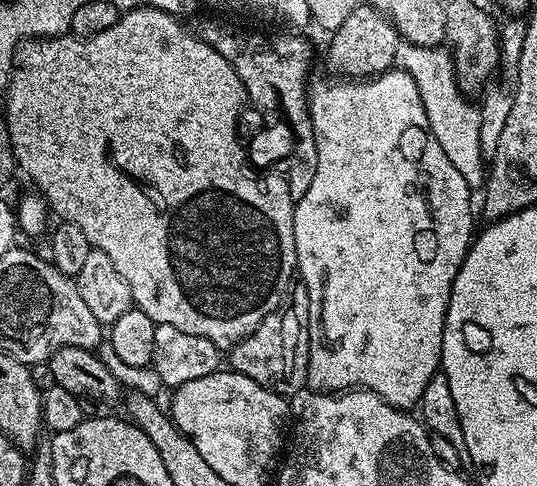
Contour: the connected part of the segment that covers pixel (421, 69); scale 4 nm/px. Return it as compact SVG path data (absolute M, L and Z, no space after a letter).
M400 39L395 55L395 68L407 72L413 82L417 82L417 94L421 98L421 106L425 106L425 118L429 118L429 130L433 138L445 150L449 162L461 173L461 178L473 190L484 187L488 165L485 153L481 150L481 114L479 104L470 104L468 93L459 87L459 77L455 74L455 60L448 49L417 46Z

